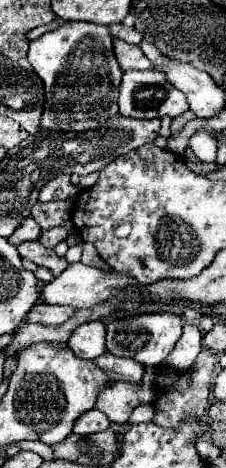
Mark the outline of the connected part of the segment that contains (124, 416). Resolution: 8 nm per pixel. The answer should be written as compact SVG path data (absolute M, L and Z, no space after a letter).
M148 368L144 374L142 382L116 382L114 386L106 388L98 402L96 408L100 408L110 422L126 424L132 410L142 406L142 404L152 404L158 394L158 368Z

